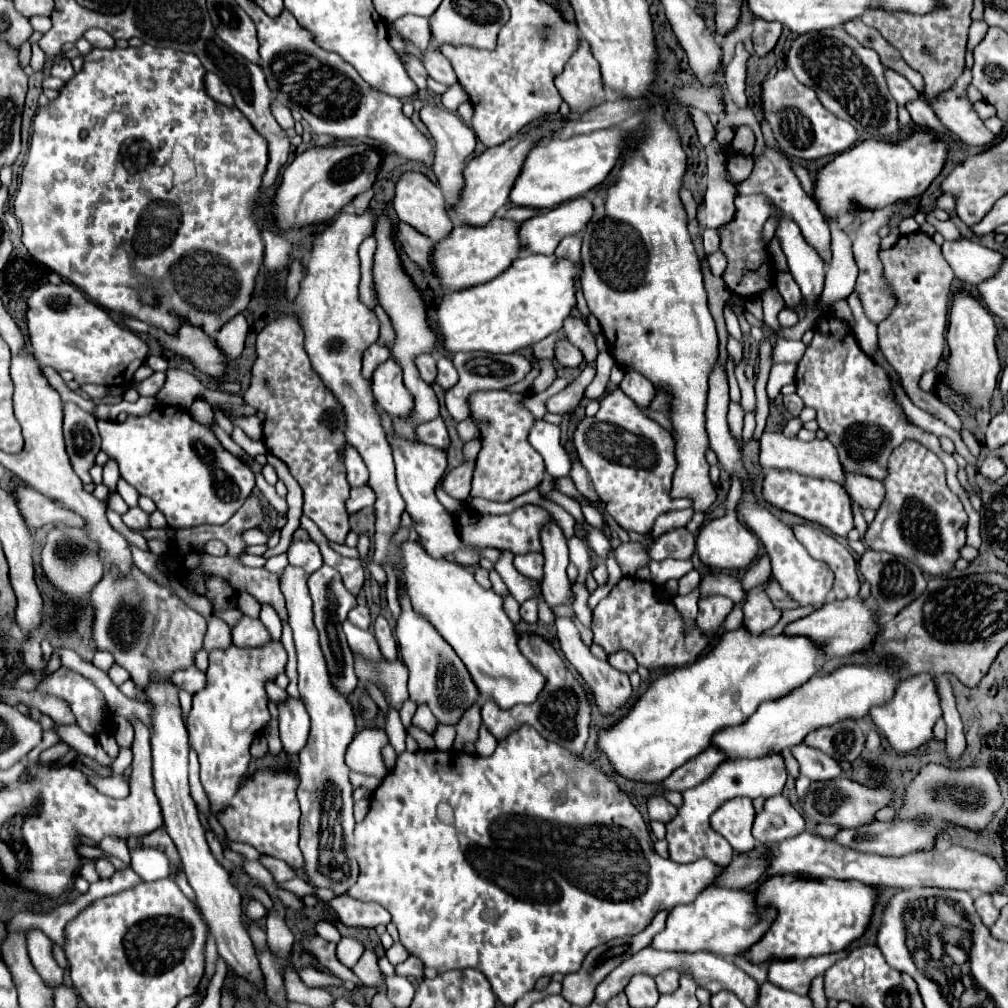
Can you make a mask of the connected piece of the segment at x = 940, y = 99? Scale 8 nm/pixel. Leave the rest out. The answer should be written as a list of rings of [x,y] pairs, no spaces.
[[[965,68],[957,84],[951,90],[937,96],[931,102],[931,106],[935,114],[941,116],[941,122],[951,132],[955,132],[965,144],[985,148],[995,140],[995,136],[985,128],[985,124],[973,112],[971,102],[965,98],[965,88],[969,82],[971,82],[971,68]]]

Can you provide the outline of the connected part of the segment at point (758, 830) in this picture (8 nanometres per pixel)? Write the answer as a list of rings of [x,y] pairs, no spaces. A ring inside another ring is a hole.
[[[783,794],[769,798],[765,802],[765,808],[755,816],[753,822],[753,836],[761,844],[777,844],[805,830],[807,826],[803,816],[791,806],[791,802]]]

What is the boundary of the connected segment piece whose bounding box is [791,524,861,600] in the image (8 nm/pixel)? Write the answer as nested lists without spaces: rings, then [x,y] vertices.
[[[795,524],[791,528],[797,540],[807,548],[807,552],[817,560],[825,560],[833,570],[835,574],[833,594],[837,596],[837,600],[855,598],[859,594],[861,584],[857,578],[857,566],[851,552],[817,526]]]

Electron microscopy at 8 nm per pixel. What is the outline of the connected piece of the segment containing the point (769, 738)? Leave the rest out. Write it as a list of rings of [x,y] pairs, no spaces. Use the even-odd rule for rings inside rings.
[[[841,666],[823,678],[817,674],[801,688],[789,692],[789,696],[761,704],[745,724],[717,732],[717,736],[713,736],[713,746],[723,750],[727,760],[779,754],[785,748],[801,744],[811,730],[831,726],[845,718],[863,718],[871,706],[883,704],[893,696],[897,682],[899,676],[887,666]]]

